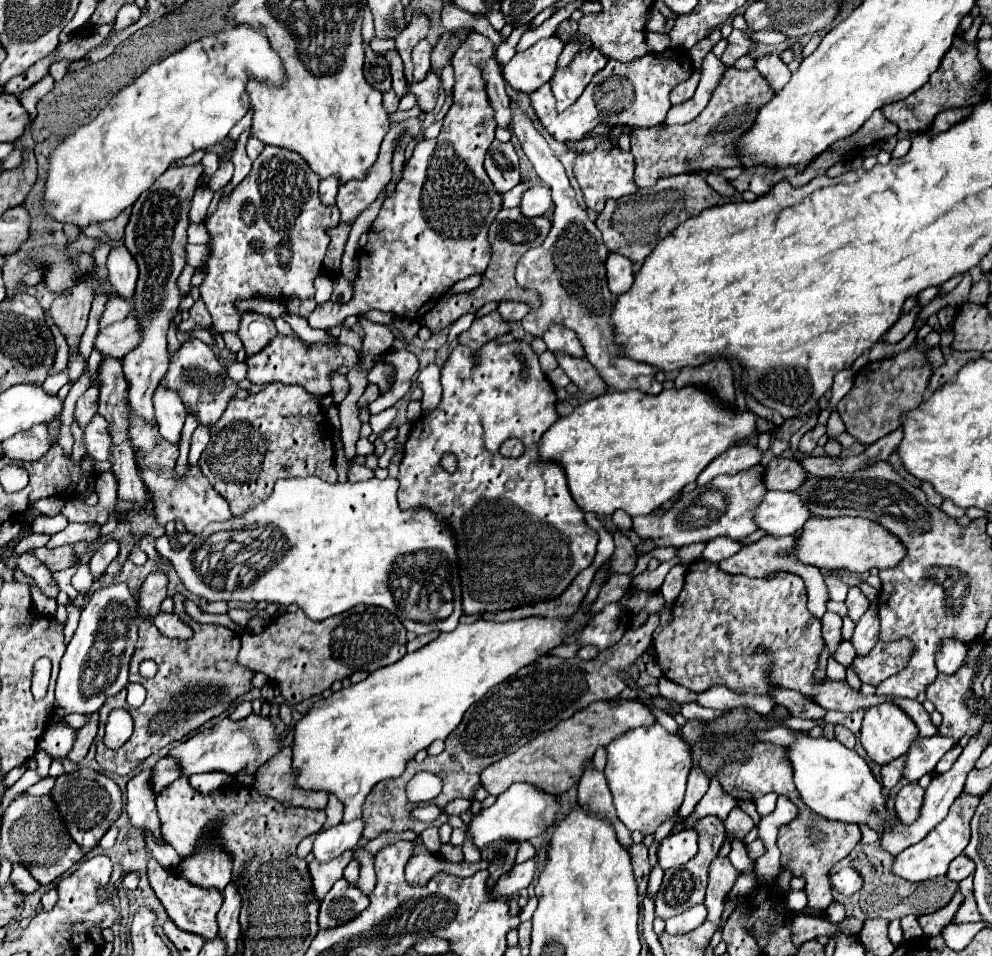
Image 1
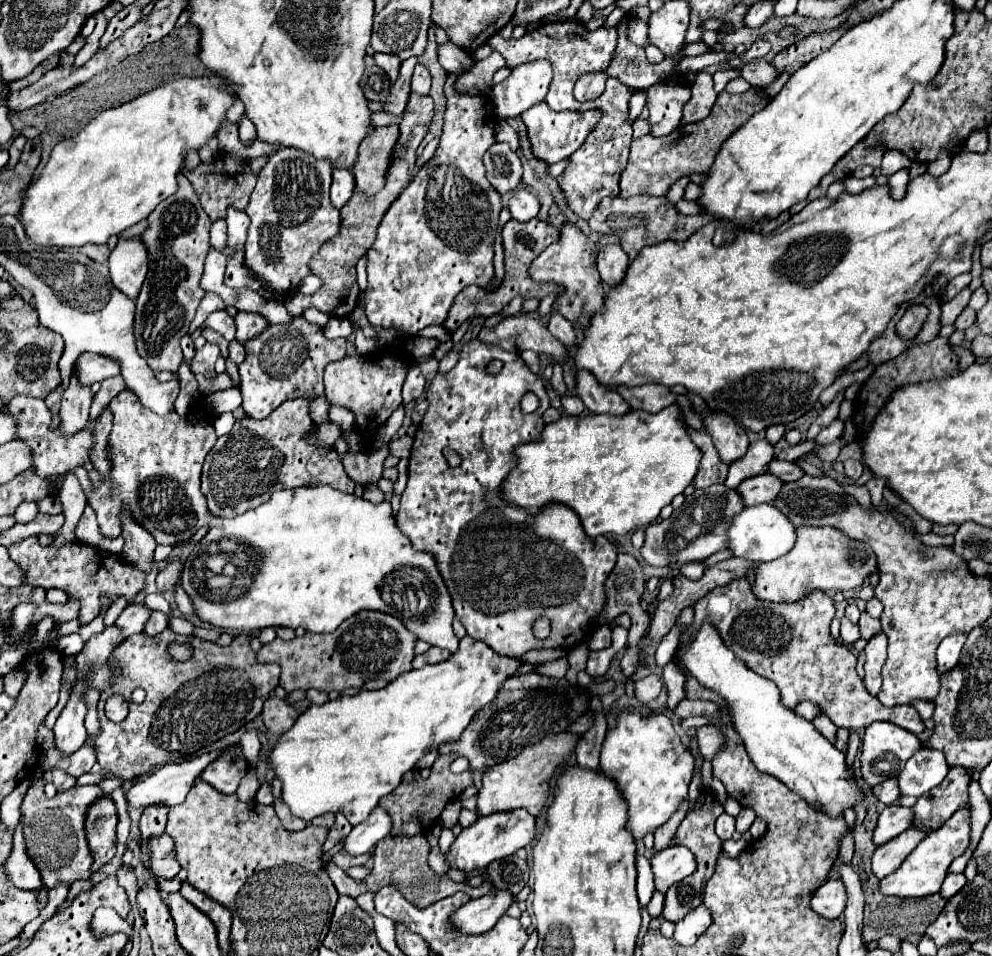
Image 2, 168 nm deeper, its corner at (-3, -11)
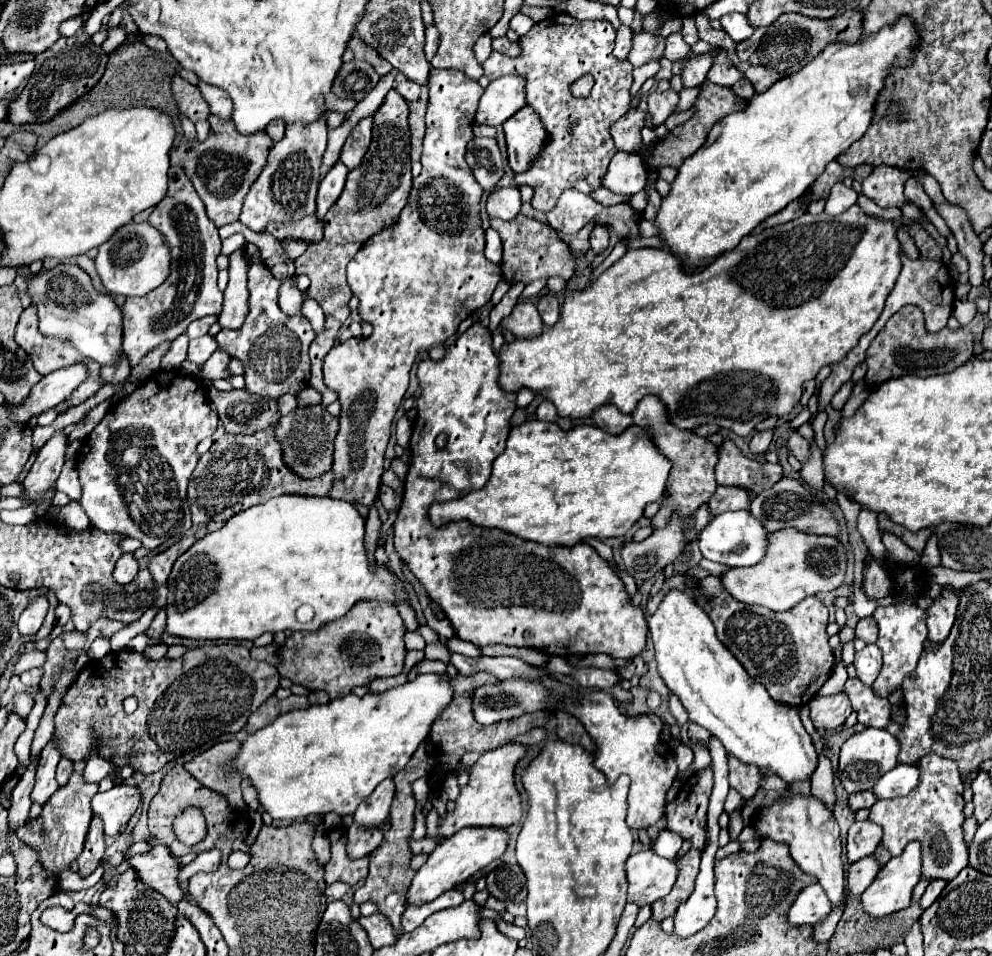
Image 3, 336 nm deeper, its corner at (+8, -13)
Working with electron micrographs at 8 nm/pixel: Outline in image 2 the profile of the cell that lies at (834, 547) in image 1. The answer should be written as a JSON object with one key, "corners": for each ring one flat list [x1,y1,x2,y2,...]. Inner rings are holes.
{"corners":[[798,527,796,535,798,539,790,553,782,555,776,561,762,563,758,567,756,583,752,587,758,599,780,603,780,601,796,601,814,589,850,591,860,587,866,577,878,571,874,551,868,545,860,543,858,539,844,535,836,527]]}

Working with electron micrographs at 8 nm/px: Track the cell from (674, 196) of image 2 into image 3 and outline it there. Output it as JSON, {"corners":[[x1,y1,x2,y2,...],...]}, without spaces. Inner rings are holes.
{"corners":[[639,191,629,199,629,205,633,207,635,213,643,213,645,205,647,205,647,191]]}

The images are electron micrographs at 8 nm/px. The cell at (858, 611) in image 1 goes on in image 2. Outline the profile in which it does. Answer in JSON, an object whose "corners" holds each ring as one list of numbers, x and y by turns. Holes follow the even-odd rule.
{"corners":[[866,611,860,615,860,621,858,621,858,627,860,627,860,633,862,633,862,639,870,639,872,635,880,633,880,621,870,617]]}

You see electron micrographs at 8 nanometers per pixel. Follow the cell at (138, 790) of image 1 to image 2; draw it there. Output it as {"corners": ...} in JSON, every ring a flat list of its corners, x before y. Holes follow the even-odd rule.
{"corners":[[166,833,152,837,148,841,148,853,150,853,150,867,156,873,156,877,166,877,166,879,176,877,180,865,176,863,174,857,174,843]]}

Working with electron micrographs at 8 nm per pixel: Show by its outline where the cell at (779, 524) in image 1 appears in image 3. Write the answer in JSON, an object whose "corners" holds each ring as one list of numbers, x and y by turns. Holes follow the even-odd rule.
{"corners":[[729,511,711,519,699,533,699,549,705,559,723,563,727,567,751,567,765,555,767,533,765,527,751,517,749,511]]}

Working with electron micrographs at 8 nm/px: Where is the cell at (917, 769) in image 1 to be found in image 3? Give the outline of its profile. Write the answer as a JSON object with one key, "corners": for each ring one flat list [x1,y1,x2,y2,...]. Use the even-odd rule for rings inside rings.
{"corners":[[897,765,889,773,885,773,871,791,877,799,895,799,909,795,917,781,919,781,917,765]]}

